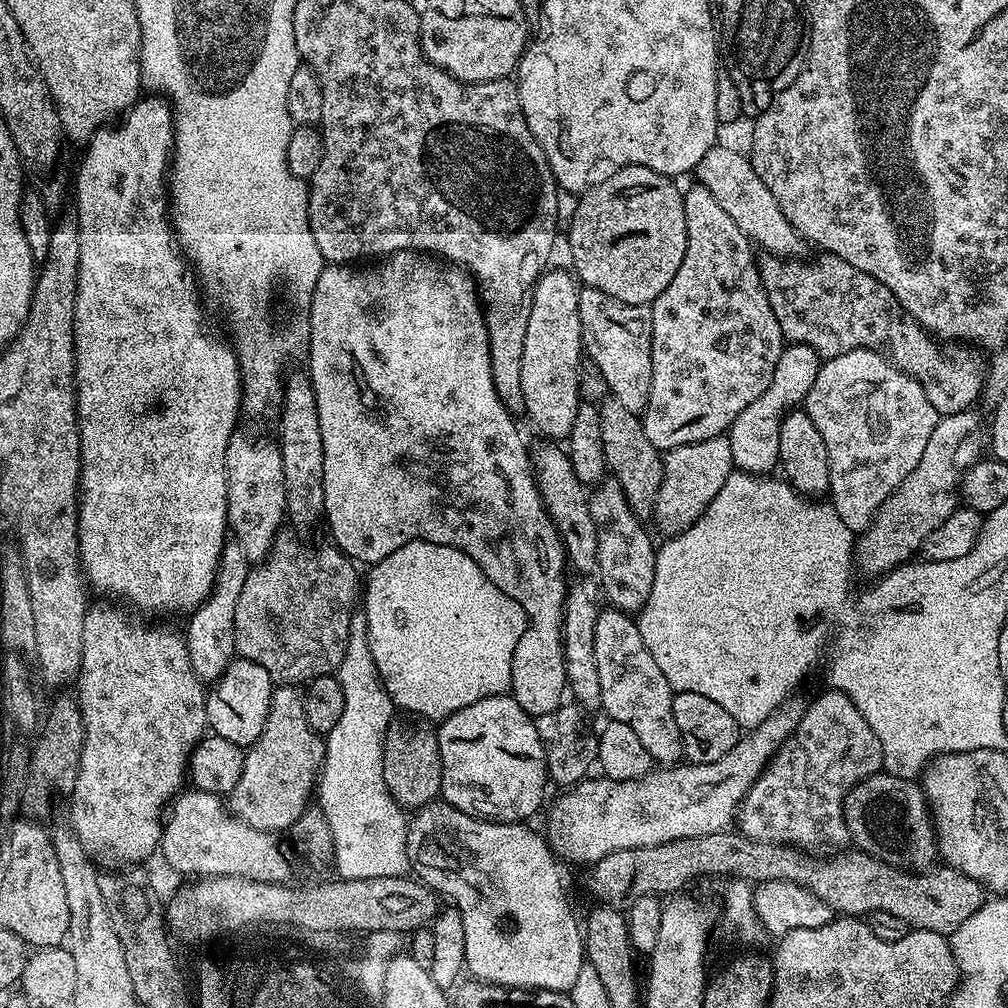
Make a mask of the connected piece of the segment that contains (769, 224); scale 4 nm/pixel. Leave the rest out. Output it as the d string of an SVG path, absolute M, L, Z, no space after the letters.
M717 146L709 150L706 158L698 162L694 173L695 179L710 194L714 194L714 199L722 205L722 210L734 218L734 223L742 234L746 234L757 249L763 250L767 255L779 256L781 258L800 258L805 254L806 241L794 230L782 212L782 206L774 199L774 194L766 190L766 182L754 174L754 166L747 155L735 152L732 148Z

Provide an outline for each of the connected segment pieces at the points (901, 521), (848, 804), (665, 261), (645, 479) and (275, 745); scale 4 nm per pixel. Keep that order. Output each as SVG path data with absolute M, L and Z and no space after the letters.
M976 410L942 416L934 426L934 434L922 449L918 466L902 478L898 490L886 498L876 517L865 532L854 540L854 568L857 573L871 578L885 576L902 564L907 564L912 556L921 551L930 538L930 533L938 530L950 514L958 507L958 489L964 473L970 471L986 452L986 428L980 425Z
M883 770L876 772L848 791L844 799L844 817L851 843L867 856L917 874L937 863L938 845L932 809L924 797L923 787L916 780L894 778Z
M628 166L624 168L617 168L611 173L613 176L609 180L604 180L595 185L591 190L583 193L579 197L580 205L572 212L572 225L568 228L568 252L572 255L571 267L574 269L574 275L583 287L593 288L594 290L602 290L602 294L610 294L610 298L618 298L618 302L626 302L627 304L647 304L651 305L654 298L658 298L658 294L662 294L662 290L666 290L666 286L670 286L670 278L674 278L674 274L678 274L678 266L682 266L682 258L686 254L686 210L684 209L684 192L681 189L676 189L677 181L675 179L658 174L654 170L650 170L649 167L642 166Z
M605 398L598 407L602 418L602 450L607 471L611 479L617 480L622 486L634 514L641 518L651 517L656 510L656 499L664 473L661 449L656 448L650 438L646 438L643 419L637 413L626 410L622 402Z
M296 686L273 687L266 726L262 726L262 734L258 734L258 738L244 752L242 774L226 800L232 815L260 832L287 833L292 823L310 806L311 800L308 799L311 796L313 799L320 769L324 767L324 741L325 737L315 732L310 722L306 722L303 691Z

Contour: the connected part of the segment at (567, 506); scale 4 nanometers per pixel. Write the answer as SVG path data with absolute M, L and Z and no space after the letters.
M540 442L532 444L530 459L532 474L536 477L536 489L540 492L540 500L552 525L558 530L560 540L564 544L564 554L569 565L572 564L580 572L596 572L598 566L598 530L594 526L594 518L590 515L589 489L574 474L572 459L567 451L556 442Z

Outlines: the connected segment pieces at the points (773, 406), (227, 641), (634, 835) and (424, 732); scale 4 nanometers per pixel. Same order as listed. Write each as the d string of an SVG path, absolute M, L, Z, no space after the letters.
M788 344L778 358L778 366L774 366L774 378L770 378L770 386L738 418L734 418L732 427L726 435L732 451L732 463L739 471L768 474L779 465L778 430L784 417L797 406L803 405L810 394L810 386L814 386L814 378L818 378L818 370L822 363L821 356L810 346Z
M225 543L212 593L187 617L188 632L183 633L184 645L188 651L190 666L194 666L194 674L201 682L219 680L230 662L237 659L234 606L238 602L238 594L242 594L242 586L246 586L249 571L250 561L240 543Z
M800 694L789 696L786 702L782 702L782 706L778 706L778 710L774 710L774 714L770 714L770 718L766 718L766 722L762 722L757 728L747 729L734 746L734 750L722 754L718 762L681 762L675 766L653 770L647 776L639 776L637 780L581 780L579 784L560 794L564 796L558 797L556 805L548 812L546 839L549 848L561 861L573 860L576 864L591 866L606 858L606 854L614 854L618 850L658 846L682 838L698 838L725 831L731 825L728 823L737 819L740 803L750 786L754 786L754 782L763 774L765 766L770 763L779 748L798 730L798 722L802 722L808 705L809 701L803 700Z
M411 714L397 715L384 735L384 777L397 804L405 810L425 808L440 796L442 758L437 729L429 721Z

